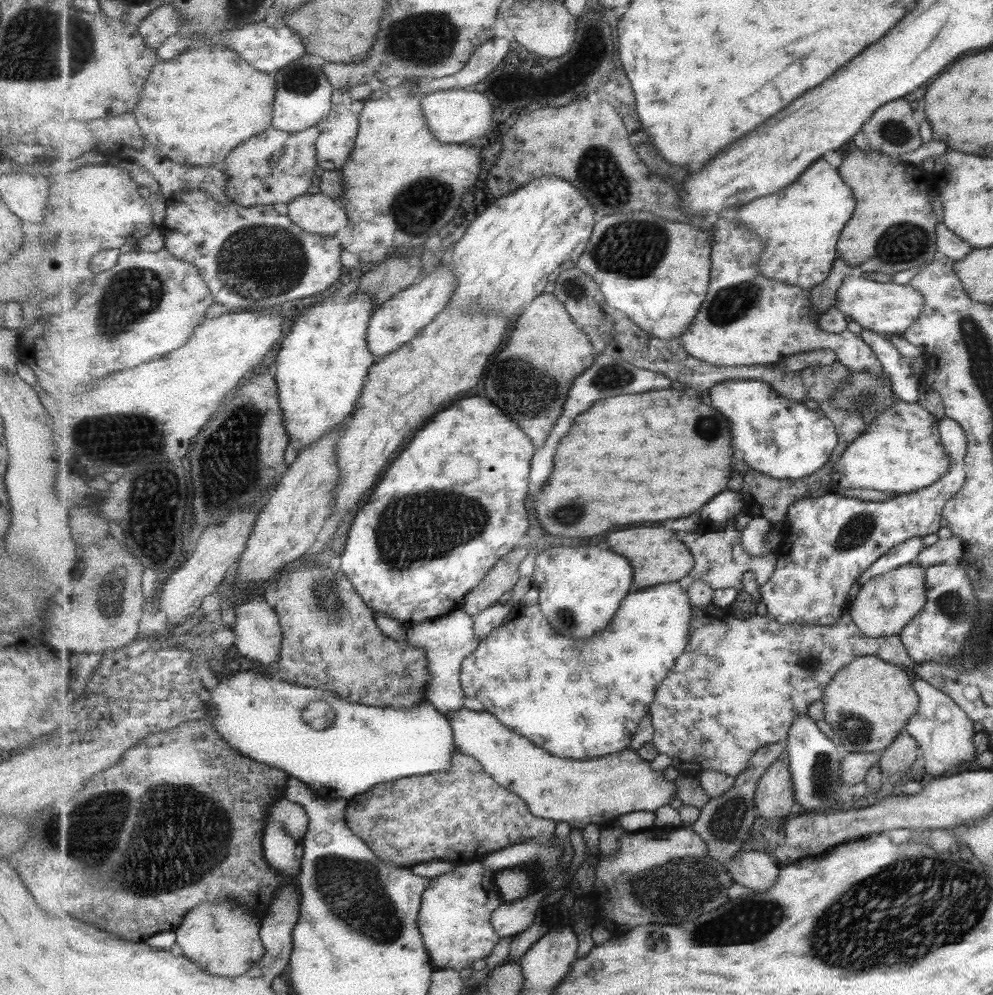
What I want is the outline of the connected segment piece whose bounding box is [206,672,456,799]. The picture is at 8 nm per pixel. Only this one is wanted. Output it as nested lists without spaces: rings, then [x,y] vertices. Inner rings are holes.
[[[239,672],[237,676],[231,676],[227,680],[218,680],[217,686],[210,692],[206,706],[211,706],[212,711],[216,712],[215,724],[212,725],[234,749],[253,760],[283,768],[291,776],[313,786],[323,798],[329,798],[331,794],[331,798],[353,798],[381,782],[433,774],[449,770],[454,765],[454,728],[446,715],[435,708],[429,699],[423,699],[411,708],[381,708],[347,702],[331,691],[290,684],[285,680],[273,680],[255,672]],[[313,702],[326,702],[335,712],[331,728],[315,730],[309,722],[305,722],[303,712]]]

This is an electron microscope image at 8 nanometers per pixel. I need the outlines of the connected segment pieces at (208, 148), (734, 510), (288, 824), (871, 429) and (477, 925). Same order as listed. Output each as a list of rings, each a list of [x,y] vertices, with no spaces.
[[[204,42],[193,46],[168,61],[160,60],[145,83],[145,98],[135,109],[139,128],[145,138],[163,148],[166,158],[193,166],[219,166],[230,154],[253,136],[266,132],[272,126],[277,99],[277,78],[255,70],[235,49],[223,43]]]
[[[727,490],[715,496],[715,500],[711,500],[711,504],[707,504],[707,508],[701,510],[701,516],[705,518],[705,522],[727,525],[735,516],[742,514],[743,508],[745,508],[745,497],[739,491]]]
[[[286,796],[281,797],[270,806],[266,825],[269,826],[272,822],[280,822],[288,834],[299,839],[306,836],[310,826],[306,808],[302,804],[289,800]]]
[[[894,400],[841,457],[834,471],[833,486],[870,488],[898,495],[929,487],[947,474],[952,462],[940,441],[938,421],[917,403]]]
[[[481,860],[461,864],[453,872],[436,877],[423,893],[418,923],[435,969],[461,972],[473,962],[485,960],[499,944],[502,936],[494,929],[492,916],[504,900],[495,882],[496,874]]]

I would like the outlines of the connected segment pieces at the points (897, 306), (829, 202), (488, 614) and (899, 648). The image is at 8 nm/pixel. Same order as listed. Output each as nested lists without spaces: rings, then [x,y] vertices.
[[[859,272],[845,279],[839,289],[838,310],[857,322],[861,328],[884,334],[902,334],[907,327],[916,322],[924,308],[924,296],[911,285],[891,282],[877,282],[866,279]]]
[[[828,157],[813,163],[790,186],[787,192],[743,205],[736,218],[766,244],[759,263],[762,275],[813,290],[829,276],[834,262],[839,258],[837,242],[855,212],[855,196],[843,182],[839,168],[833,168]]]
[[[532,575],[522,578],[508,602],[504,604],[497,602],[491,608],[487,608],[487,610],[483,610],[480,614],[472,616],[474,620],[474,631],[479,640],[486,639],[501,623],[509,620],[511,615],[515,615],[522,606],[519,603],[521,602],[521,596],[527,594],[533,588],[533,583]]]
[[[710,604],[709,607],[695,607],[693,608],[693,619],[691,619],[691,636],[690,636],[690,644],[689,648],[686,648],[685,654],[682,654],[678,658],[679,664],[675,666],[675,672],[671,672],[671,676],[659,686],[659,692],[657,692],[657,698],[653,701],[653,704],[650,706],[650,716],[652,717],[652,726],[654,728],[654,734],[653,738],[651,740],[652,744],[654,745],[654,748],[657,749],[658,754],[666,754],[667,756],[671,756],[671,758],[679,758],[679,760],[682,762],[683,766],[687,764],[697,764],[701,770],[697,770],[697,772],[703,772],[703,770],[716,770],[717,772],[723,772],[724,774],[727,774],[728,776],[737,777],[739,776],[748,766],[751,762],[751,759],[757,754],[757,751],[762,750],[762,748],[765,748],[766,746],[769,746],[770,744],[775,743],[786,743],[788,738],[790,737],[790,730],[793,726],[793,723],[795,722],[795,719],[798,718],[798,716],[801,716],[802,714],[807,714],[807,710],[809,710],[809,706],[813,704],[813,702],[817,702],[817,700],[822,701],[824,699],[824,695],[826,694],[826,689],[831,685],[831,680],[835,679],[836,674],[838,674],[839,671],[843,670],[846,666],[849,666],[849,664],[853,663],[856,657],[861,656],[876,656],[879,660],[886,661],[887,664],[895,664],[895,666],[902,666],[903,668],[907,668],[907,670],[911,670],[915,667],[915,662],[911,660],[911,657],[908,655],[908,652],[906,651],[905,646],[903,646],[901,641],[901,636],[895,635],[895,636],[887,636],[887,637],[879,637],[879,638],[871,638],[868,636],[865,636],[863,634],[863,631],[858,627],[855,622],[853,622],[853,618],[849,612],[849,610],[846,612],[846,614],[842,617],[842,619],[839,620],[838,623],[836,623],[833,626],[823,627],[823,626],[811,626],[811,625],[805,625],[805,626],[795,626],[795,625],[781,625],[777,620],[771,619],[768,615],[765,616],[755,616],[754,618],[751,618],[750,620],[741,620],[739,618],[733,617],[731,613],[729,613],[729,610],[727,609],[721,609],[715,606],[714,604]]]

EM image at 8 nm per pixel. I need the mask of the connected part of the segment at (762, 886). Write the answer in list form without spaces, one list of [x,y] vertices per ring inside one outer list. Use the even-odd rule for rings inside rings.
[[[745,851],[734,856],[728,870],[738,883],[752,892],[765,892],[777,884],[782,865],[772,854]]]

